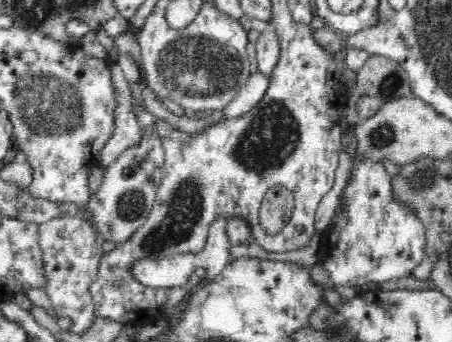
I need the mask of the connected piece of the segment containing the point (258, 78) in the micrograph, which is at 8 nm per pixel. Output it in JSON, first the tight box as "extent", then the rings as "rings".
{"extent":[224,72,271,118],"rings":[[[256,72],[247,79],[240,96],[235,98],[231,105],[224,110],[226,118],[240,117],[251,109],[256,108],[269,91],[271,84],[271,75],[265,72]]]}

